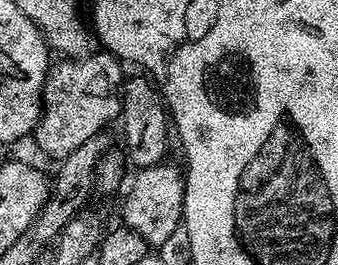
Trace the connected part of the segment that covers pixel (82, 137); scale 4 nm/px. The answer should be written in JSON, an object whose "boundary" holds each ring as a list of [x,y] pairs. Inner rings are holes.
{"boundary":[[[106,50],[96,51],[84,60],[67,58],[59,63],[50,69],[43,87],[43,106],[33,133],[40,150],[55,162],[63,161],[73,150],[85,146],[89,138],[108,127],[110,120],[120,119],[121,89],[125,83],[124,65],[119,57]]]}

